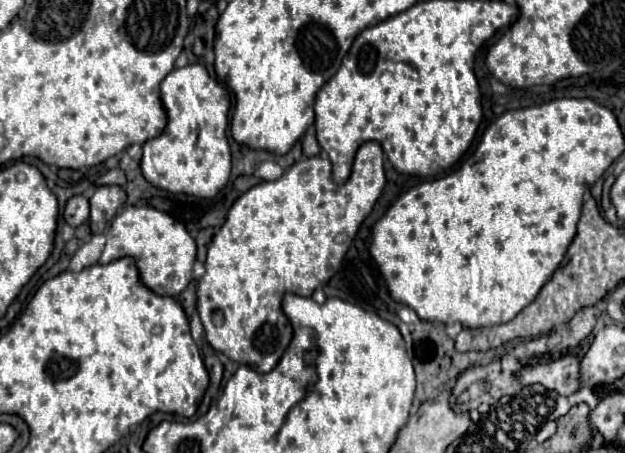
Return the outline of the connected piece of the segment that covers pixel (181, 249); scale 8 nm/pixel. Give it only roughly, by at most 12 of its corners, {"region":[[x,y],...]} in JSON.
{"region":[[153,207],[111,221],[99,263],[133,257],[143,285],[177,297],[197,253]]}

